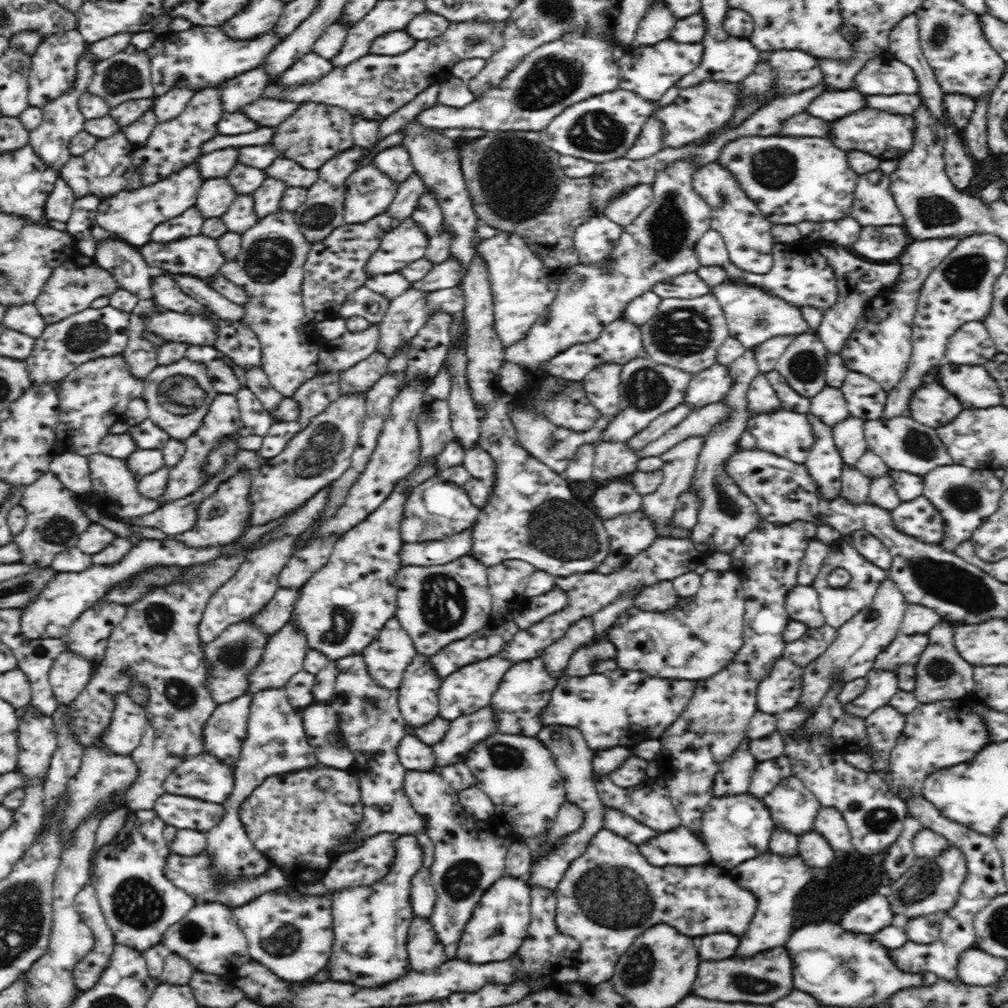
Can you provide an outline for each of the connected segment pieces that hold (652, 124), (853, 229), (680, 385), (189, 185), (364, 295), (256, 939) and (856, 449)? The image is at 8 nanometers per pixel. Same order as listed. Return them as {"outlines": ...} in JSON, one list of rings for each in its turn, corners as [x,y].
{"outlines":[[[[653,117],[648,118],[644,128],[638,134],[636,144],[624,154],[623,158],[630,160],[642,160],[658,154],[664,149],[664,125]]],[[[840,218],[836,222],[800,222],[798,230],[804,236],[810,236],[812,240],[828,240],[828,242],[836,242],[840,246],[848,246],[852,242],[856,242],[858,232],[860,232],[860,224],[854,218]]],[[[650,357],[633,358],[624,363],[620,375],[620,404],[616,416],[602,431],[598,442],[626,442],[644,430],[661,414],[683,404],[693,374],[674,366],[661,365]]],[[[197,163],[188,164],[187,168],[173,173],[157,184],[134,191],[124,190],[115,196],[102,199],[96,211],[97,223],[104,230],[112,232],[119,240],[136,248],[149,244],[151,232],[158,224],[180,216],[188,208],[195,206],[199,189],[204,184]]],[[[361,286],[347,294],[346,300],[339,305],[339,314],[345,319],[360,316],[371,324],[377,324],[383,319],[390,301],[368,287]]],[[[270,890],[242,906],[232,907],[234,918],[248,941],[253,962],[267,966],[289,982],[305,982],[327,965],[334,944],[331,893],[289,894]]],[[[848,415],[832,427],[833,439],[843,462],[854,468],[858,459],[867,451],[864,423],[861,418]]]]}

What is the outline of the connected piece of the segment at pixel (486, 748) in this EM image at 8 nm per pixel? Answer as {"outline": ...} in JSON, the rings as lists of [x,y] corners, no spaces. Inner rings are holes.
{"outline":[[[496,733],[493,736],[481,740],[471,751],[469,751],[468,756],[466,757],[465,763],[466,766],[470,767],[474,778],[476,779],[475,786],[480,790],[483,790],[490,796],[492,802],[495,804],[496,814],[502,816],[504,819],[504,825],[507,826],[516,837],[520,837],[521,840],[525,840],[528,837],[534,837],[543,833],[546,829],[549,829],[556,818],[559,808],[567,801],[566,800],[566,791],[563,783],[563,776],[560,772],[560,769],[556,766],[554,762],[554,754],[552,754],[548,747],[545,747],[543,743],[539,741],[536,737],[527,737],[526,735],[506,735],[501,733]]]}

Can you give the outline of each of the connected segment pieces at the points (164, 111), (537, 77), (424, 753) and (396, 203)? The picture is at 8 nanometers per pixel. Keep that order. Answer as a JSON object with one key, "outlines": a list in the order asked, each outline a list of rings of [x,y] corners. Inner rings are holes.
{"outlines":[[[[176,82],[176,86],[172,90],[168,90],[162,96],[154,97],[156,123],[164,123],[176,119],[184,112],[184,108],[188,106],[188,102],[190,102],[194,93],[195,91],[188,88],[187,84]]],[[[570,32],[562,38],[547,42],[524,57],[515,69],[512,69],[498,86],[485,90],[464,108],[453,108],[438,103],[437,106],[424,110],[417,118],[421,126],[432,129],[480,129],[488,133],[493,131],[530,131],[540,132],[546,129],[550,122],[577,102],[616,90],[620,84],[618,61],[612,59],[614,35],[610,38],[593,36],[591,32]]],[[[411,734],[399,742],[397,755],[407,770],[436,771],[432,747]]],[[[413,173],[408,180],[398,187],[396,196],[388,205],[387,213],[402,222],[404,218],[411,216],[418,204],[419,198],[426,193],[426,185],[422,183],[420,175]]]]}

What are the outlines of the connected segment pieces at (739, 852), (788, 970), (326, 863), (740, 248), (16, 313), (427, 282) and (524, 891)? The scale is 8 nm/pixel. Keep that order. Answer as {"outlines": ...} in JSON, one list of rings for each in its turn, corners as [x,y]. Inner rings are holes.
{"outlines":[[[[750,793],[712,797],[702,818],[702,840],[710,850],[714,864],[736,868],[767,851],[775,828],[770,811],[761,798]]],[[[784,946],[756,954],[756,958],[726,958],[716,962],[700,962],[698,978],[692,986],[692,994],[722,1000],[722,1002],[750,1002],[750,1004],[772,1004],[792,992],[792,960]]],[[[319,764],[306,770],[296,770],[296,772],[265,778],[264,782],[260,783],[260,786],[257,786],[252,794],[242,802],[239,813],[247,837],[252,841],[252,844],[274,866],[284,871],[290,884],[295,886],[300,881],[304,883],[321,880],[330,868],[332,860],[338,855],[334,850],[338,850],[344,844],[344,838],[348,838],[360,824],[363,809],[358,779],[348,771],[334,770],[332,767]],[[322,776],[332,778],[330,790],[318,789],[318,780]]],[[[711,162],[701,166],[693,175],[693,188],[708,203],[708,207],[712,209],[712,221],[710,229],[717,230],[720,236],[724,237],[730,260],[736,264],[738,268],[746,272],[753,272],[757,275],[766,274],[772,268],[772,246],[775,241],[771,232],[772,223],[760,212],[757,204],[748,198],[748,195],[740,189],[740,184],[736,183],[734,175],[726,170],[724,166],[717,162]]],[[[33,303],[8,306],[2,323],[4,328],[27,334],[34,339],[44,332],[47,325]]],[[[448,258],[444,263],[436,264],[422,280],[411,283],[414,290],[434,292],[460,284],[464,278],[463,266],[456,259]]],[[[502,875],[480,898],[470,920],[466,923],[455,958],[472,964],[486,964],[510,958],[520,948],[528,934],[531,921],[530,884],[526,877]]]]}

